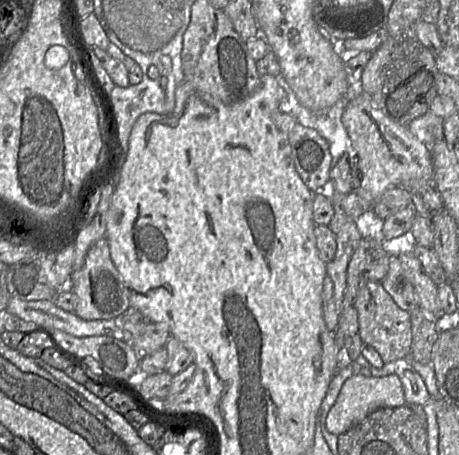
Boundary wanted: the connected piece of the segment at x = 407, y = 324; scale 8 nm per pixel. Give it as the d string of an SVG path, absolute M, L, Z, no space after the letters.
M368 281L365 283L352 305L358 311L359 335L364 345L373 347L384 363L408 356L412 342L410 313L395 303L381 282Z

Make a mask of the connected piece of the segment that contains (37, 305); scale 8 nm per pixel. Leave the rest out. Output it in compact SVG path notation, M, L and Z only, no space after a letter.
M10 297L7 311L20 319L33 322L45 331L62 331L83 338L109 336L125 340L125 331L118 318L110 320L83 320L75 313L58 308L52 300L24 301Z

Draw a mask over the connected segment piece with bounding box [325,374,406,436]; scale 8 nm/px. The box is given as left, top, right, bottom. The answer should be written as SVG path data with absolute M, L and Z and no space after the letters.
M354 374L345 381L334 405L329 410L325 420L325 428L328 432L339 436L379 408L401 407L405 404L403 386L397 375L370 377L363 374Z

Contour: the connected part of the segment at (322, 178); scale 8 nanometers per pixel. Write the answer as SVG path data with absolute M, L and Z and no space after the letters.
M296 123L289 132L291 155L299 176L314 193L318 192L331 177L334 159L329 143L314 129Z

